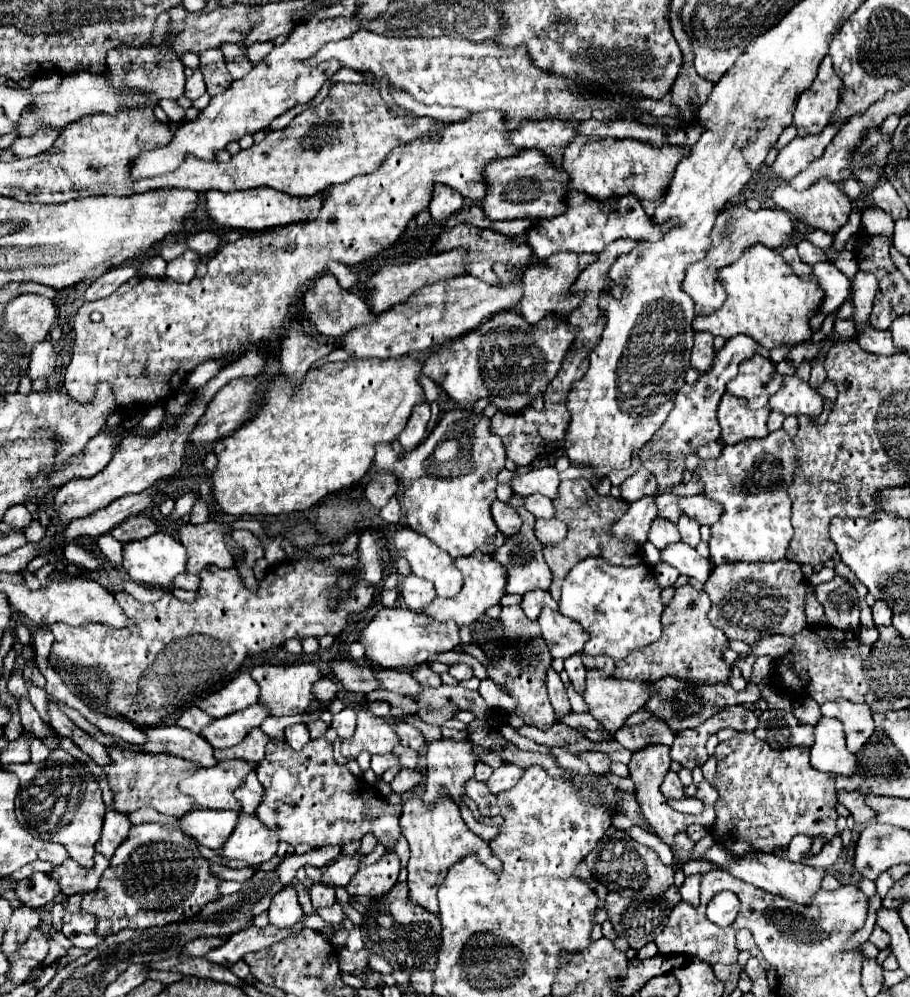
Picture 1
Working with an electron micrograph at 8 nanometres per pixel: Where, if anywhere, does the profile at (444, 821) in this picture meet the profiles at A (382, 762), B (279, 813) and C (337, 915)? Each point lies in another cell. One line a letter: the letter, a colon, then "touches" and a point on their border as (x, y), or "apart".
A: apart
B: touches (399, 819)
C: apart

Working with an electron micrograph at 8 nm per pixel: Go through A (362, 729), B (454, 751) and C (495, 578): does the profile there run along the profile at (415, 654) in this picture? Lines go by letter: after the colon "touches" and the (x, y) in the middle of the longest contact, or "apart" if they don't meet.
A: apart
B: apart
C: touches (441, 621)

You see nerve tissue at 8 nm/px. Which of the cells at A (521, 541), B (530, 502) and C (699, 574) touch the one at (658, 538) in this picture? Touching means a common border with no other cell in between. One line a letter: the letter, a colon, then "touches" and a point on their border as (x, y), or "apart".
A: apart
B: apart
C: touches (670, 544)

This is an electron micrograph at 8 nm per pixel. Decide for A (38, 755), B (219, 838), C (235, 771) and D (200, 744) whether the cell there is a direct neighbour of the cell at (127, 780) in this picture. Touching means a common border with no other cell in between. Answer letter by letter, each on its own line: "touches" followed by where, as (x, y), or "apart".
A: apart
B: touches (188, 812)
C: touches (184, 792)
D: touches (174, 754)

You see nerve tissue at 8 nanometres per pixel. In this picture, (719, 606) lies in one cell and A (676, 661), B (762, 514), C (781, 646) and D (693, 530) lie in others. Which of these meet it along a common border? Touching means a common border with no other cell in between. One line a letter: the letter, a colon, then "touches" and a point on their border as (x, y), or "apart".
A: touches (709, 617)
B: touches (750, 562)
C: touches (769, 635)
D: apart

